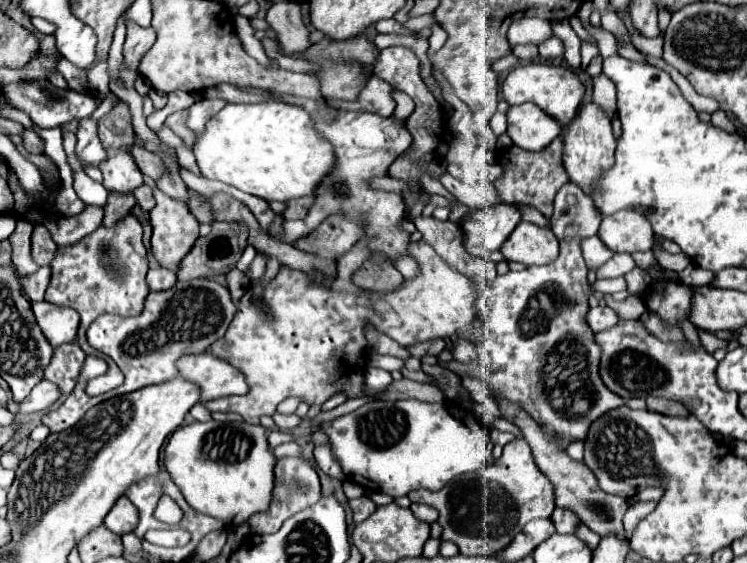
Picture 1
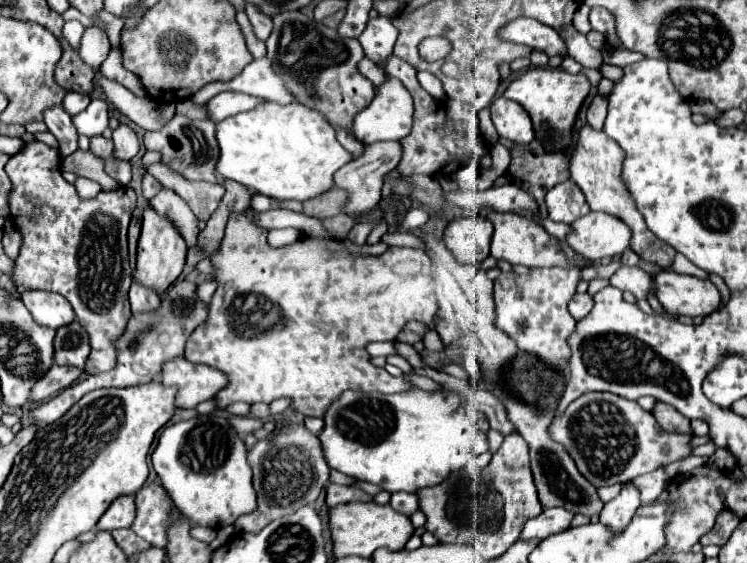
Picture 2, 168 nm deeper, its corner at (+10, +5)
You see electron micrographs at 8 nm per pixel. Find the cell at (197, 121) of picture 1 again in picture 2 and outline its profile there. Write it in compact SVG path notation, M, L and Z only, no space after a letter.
M221 92L209 100L207 108L209 108L211 120L219 122L219 120L225 120L239 112L251 110L251 108L259 106L261 102L265 102L265 100L259 96L251 96L251 94L243 94L243 92Z

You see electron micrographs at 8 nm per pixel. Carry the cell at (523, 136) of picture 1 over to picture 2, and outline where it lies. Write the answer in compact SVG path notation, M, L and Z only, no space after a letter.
M497 98L491 104L491 120L501 138L515 144L529 144L533 140L533 124L521 104L509 98Z

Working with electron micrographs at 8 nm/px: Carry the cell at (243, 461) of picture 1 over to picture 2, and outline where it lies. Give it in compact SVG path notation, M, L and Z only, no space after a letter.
M197 416L167 426L151 458L163 488L181 514L189 516L193 526L231 526L241 514L249 514L257 508L247 448L223 416Z

